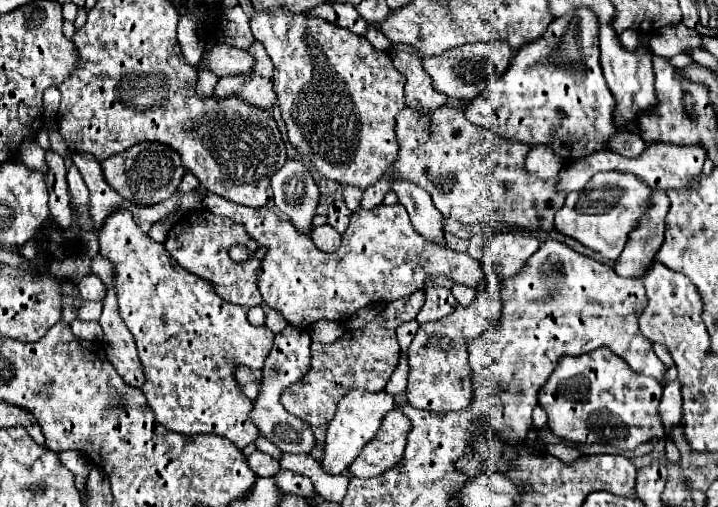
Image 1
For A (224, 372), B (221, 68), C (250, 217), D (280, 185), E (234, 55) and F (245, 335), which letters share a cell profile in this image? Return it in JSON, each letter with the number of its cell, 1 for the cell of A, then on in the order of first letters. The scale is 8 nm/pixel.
{"A":1,"B":2,"C":3,"D":4,"E":2,"F":1}

